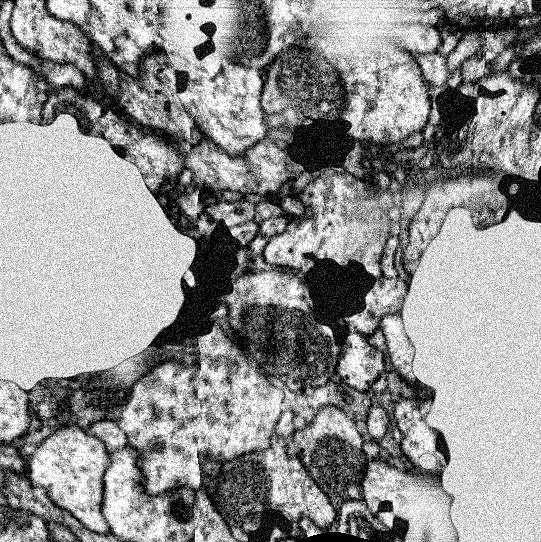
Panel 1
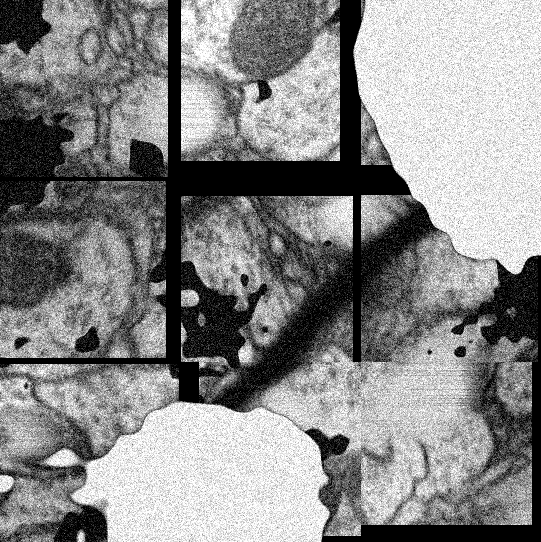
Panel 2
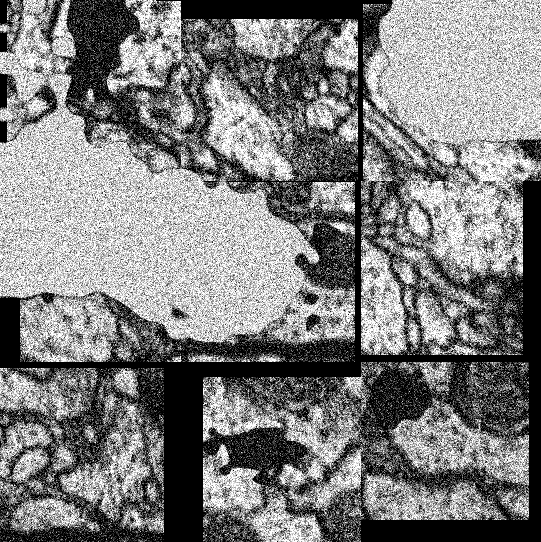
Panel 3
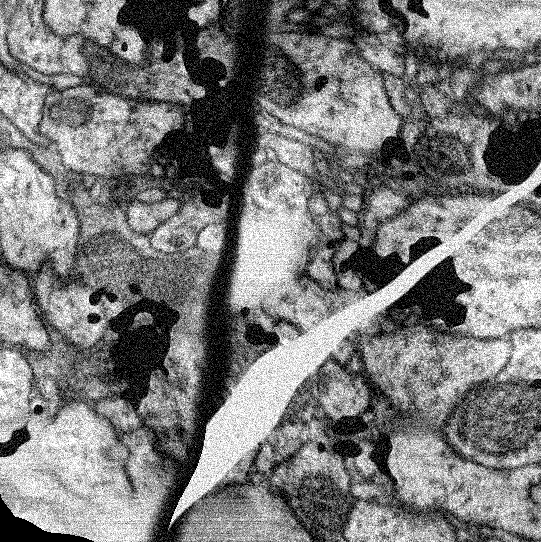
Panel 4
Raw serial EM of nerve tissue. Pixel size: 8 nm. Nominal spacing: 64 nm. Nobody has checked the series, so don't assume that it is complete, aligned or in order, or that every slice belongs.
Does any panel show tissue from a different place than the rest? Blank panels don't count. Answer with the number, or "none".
none

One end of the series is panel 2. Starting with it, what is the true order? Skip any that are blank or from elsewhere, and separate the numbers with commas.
2, 3, 1, 4

